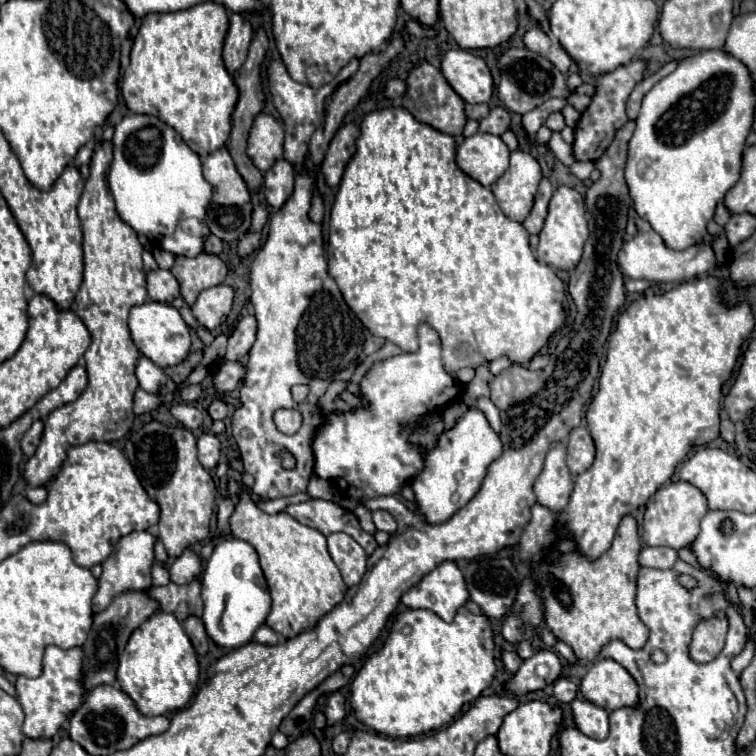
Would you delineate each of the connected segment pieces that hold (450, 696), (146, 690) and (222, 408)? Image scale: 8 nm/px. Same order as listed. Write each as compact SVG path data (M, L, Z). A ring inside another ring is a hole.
M460 608L452 622L444 622L430 610L404 610L394 618L384 644L366 658L356 674L350 688L350 704L356 718L380 734L418 736L448 724L464 704L475 701L490 686L494 674L494 632L486 614L472 614Z
M156 612L132 632L120 656L118 684L146 716L170 714L190 702L198 684L198 660L190 638L172 614Z
M214 400L210 406L208 406L208 414L214 418L214 420L226 420L228 416L228 406L224 400Z

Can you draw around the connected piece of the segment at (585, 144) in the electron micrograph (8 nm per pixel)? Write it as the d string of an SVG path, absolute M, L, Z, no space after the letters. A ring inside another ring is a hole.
M632 60L632 62L616 68L614 72L608 72L608 74L602 74L596 78L596 94L592 96L590 106L582 112L582 116L574 128L572 148L574 148L576 160L592 160L592 162L598 160L604 154L604 150L608 148L608 144L612 142L616 130L628 122L626 100L628 100L630 92L634 90L634 86L642 80L644 66L646 66L646 62Z

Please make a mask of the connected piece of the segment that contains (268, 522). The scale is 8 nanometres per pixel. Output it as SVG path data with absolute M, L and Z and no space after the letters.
M234 480L228 484L228 490L240 494L240 502L230 516L232 534L256 548L270 588L272 610L266 618L266 624L284 638L294 638L306 630L312 630L336 604L344 600L348 590L340 570L328 554L324 534L316 528L302 526L284 512L274 516L264 514L254 506L246 490Z

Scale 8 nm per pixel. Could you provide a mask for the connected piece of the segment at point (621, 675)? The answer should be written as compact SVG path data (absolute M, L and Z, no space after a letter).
M602 658L588 668L586 676L582 678L580 692L586 700L604 708L606 712L634 708L638 704L636 680L612 658Z

